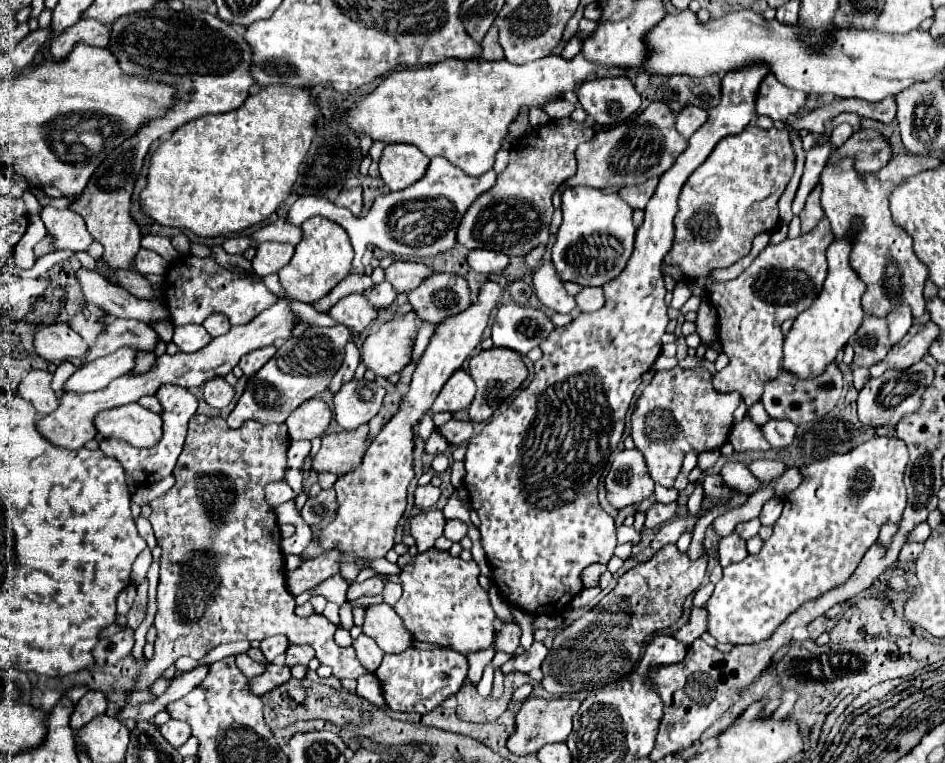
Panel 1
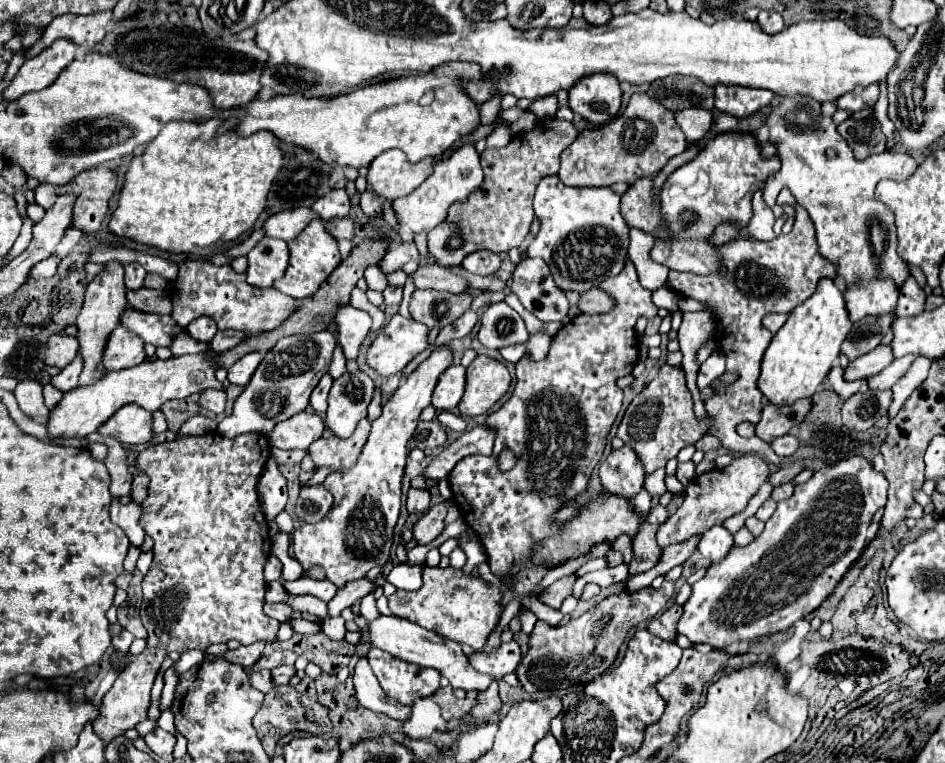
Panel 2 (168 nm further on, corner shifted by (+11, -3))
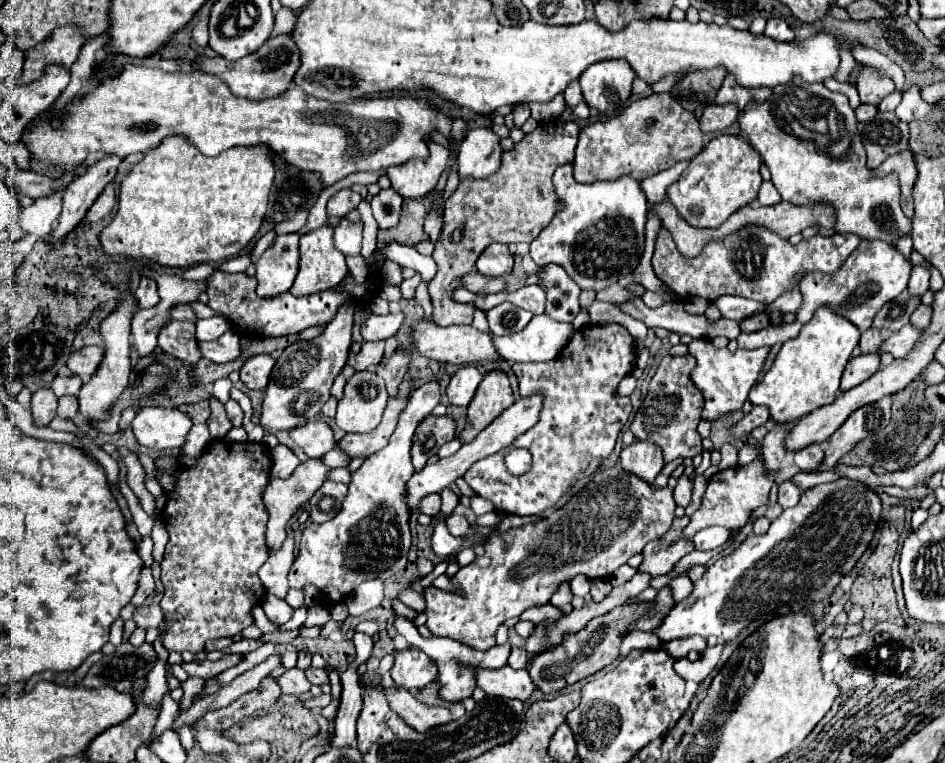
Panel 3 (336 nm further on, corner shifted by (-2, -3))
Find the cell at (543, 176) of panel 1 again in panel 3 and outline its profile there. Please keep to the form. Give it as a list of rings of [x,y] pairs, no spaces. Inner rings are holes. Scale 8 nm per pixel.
[[[556,119],[550,123],[542,123],[538,125],[532,133],[528,133],[520,143],[514,145],[512,151],[504,151],[502,153],[502,165],[496,171],[496,175],[490,175],[490,179],[476,179],[470,181],[466,179],[466,183],[460,183],[458,189],[454,191],[454,195],[446,201],[446,211],[444,211],[444,227],[440,233],[440,239],[436,243],[436,249],[432,253],[436,265],[438,265],[438,273],[432,279],[432,283],[428,285],[430,289],[430,299],[432,299],[432,317],[438,325],[448,327],[448,325],[470,325],[472,323],[472,315],[478,309],[474,303],[458,303],[452,299],[452,281],[468,271],[474,269],[474,263],[478,259],[478,255],[492,243],[504,243],[504,245],[512,245],[512,243],[530,243],[538,237],[538,233],[546,227],[546,223],[550,223],[550,219],[554,217],[556,211],[556,195],[554,195],[554,187],[552,187],[552,173],[566,163],[574,161],[574,149],[578,143],[578,135],[580,129],[574,121],[564,121],[564,119]]]

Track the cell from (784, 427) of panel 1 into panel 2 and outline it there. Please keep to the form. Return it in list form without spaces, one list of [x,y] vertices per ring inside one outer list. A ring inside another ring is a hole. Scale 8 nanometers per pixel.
[[[783,435],[783,437],[775,439],[771,443],[771,447],[779,457],[791,457],[797,451],[797,443],[799,443],[799,439],[795,435]]]

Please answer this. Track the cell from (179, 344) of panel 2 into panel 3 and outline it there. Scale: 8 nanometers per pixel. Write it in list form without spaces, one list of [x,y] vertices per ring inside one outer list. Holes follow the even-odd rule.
[[[226,331],[216,341],[202,341],[198,343],[198,349],[202,357],[214,361],[214,363],[226,363],[240,355],[240,337],[234,331]]]

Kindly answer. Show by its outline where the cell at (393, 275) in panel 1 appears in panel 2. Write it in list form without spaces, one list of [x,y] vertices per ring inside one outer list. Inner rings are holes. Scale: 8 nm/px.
[[[437,265],[419,267],[411,277],[417,289],[437,289],[447,293],[463,293],[469,289],[469,283],[465,281],[465,277]]]

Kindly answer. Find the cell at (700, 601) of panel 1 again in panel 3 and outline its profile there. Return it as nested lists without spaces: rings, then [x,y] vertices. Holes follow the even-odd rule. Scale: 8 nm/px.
[[[682,575],[682,577],[674,579],[674,581],[670,581],[670,587],[672,587],[672,591],[674,591],[674,599],[676,599],[676,601],[684,601],[684,599],[688,599],[688,597],[692,595],[694,583],[690,581],[690,577]]]

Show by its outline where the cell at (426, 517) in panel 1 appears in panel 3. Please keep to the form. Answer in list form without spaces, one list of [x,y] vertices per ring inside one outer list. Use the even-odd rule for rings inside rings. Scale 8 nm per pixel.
[[[452,513],[452,515],[446,519],[446,529],[448,529],[454,537],[462,537],[462,535],[470,529],[470,523],[466,521],[466,517]]]

